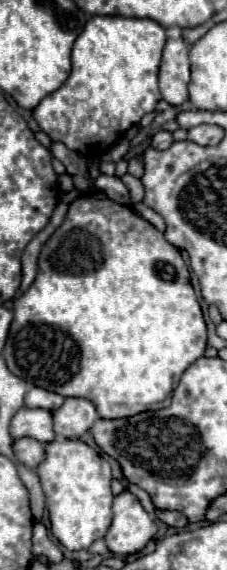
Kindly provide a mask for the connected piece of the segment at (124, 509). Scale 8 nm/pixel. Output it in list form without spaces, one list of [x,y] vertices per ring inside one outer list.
[[[127,490],[113,500],[113,524],[105,534],[105,544],[113,554],[135,554],[157,534],[157,524],[143,510],[139,500]]]

